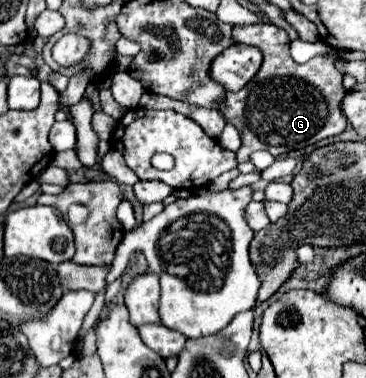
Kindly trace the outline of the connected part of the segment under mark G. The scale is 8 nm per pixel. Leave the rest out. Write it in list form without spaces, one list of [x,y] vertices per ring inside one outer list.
[[[273,24],[233,25],[232,37],[235,43],[255,45],[263,53],[263,65],[255,79],[237,93],[227,91],[219,107],[225,121],[235,125],[241,133],[241,147],[237,151],[239,163],[249,161],[251,153],[259,149],[281,157],[325,137],[343,133],[347,125],[341,113],[345,89],[341,85],[343,75],[333,67],[333,59],[315,57],[305,65],[295,63],[289,53],[287,33]]]

